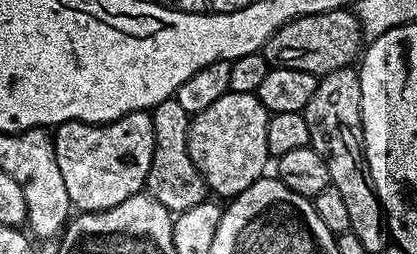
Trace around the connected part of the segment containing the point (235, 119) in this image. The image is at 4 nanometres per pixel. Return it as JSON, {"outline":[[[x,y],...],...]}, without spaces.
{"outline":[[[230,89],[217,100],[213,100],[213,104],[205,108],[205,112],[192,117],[189,128],[189,156],[193,164],[197,164],[212,195],[220,194],[215,196],[223,200],[233,199],[268,173],[267,162],[269,163],[271,158],[267,142],[270,119],[271,115],[268,114],[265,104],[261,104],[258,93],[233,92]]]}

